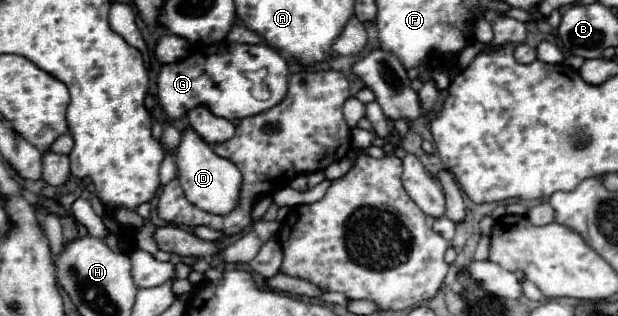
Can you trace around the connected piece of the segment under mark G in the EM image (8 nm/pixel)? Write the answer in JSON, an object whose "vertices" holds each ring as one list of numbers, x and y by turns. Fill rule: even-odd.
{"vertices":[[221,42,201,52,195,52,181,62,165,64,157,76,157,98,159,98,159,106,171,120,179,120,185,112,197,106,207,106,211,114,227,120,241,120,265,112,273,108,277,102,281,102,281,98,285,98,287,80,289,80,289,70,285,60,279,56,279,52,275,52,267,44],[259,68,267,68,265,84,271,92,269,100,263,102,251,96,251,90,245,88,247,84,239,84,239,74,245,74,247,70,259,70]]}

